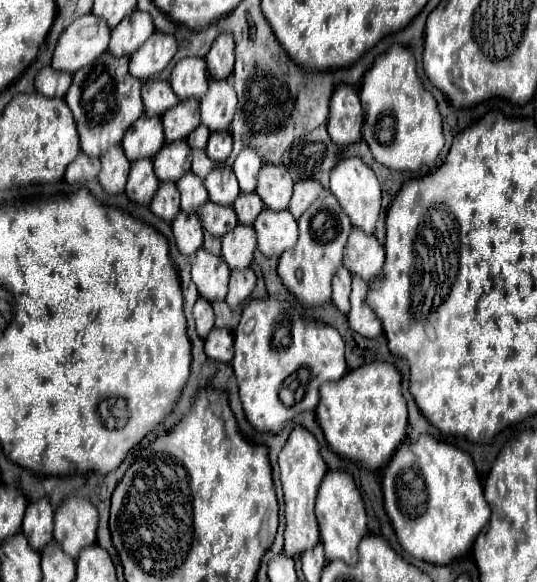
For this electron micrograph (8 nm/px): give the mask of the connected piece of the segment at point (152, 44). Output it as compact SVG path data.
M154 31L148 41L130 55L130 73L138 79L148 79L160 73L176 53L174 35Z

